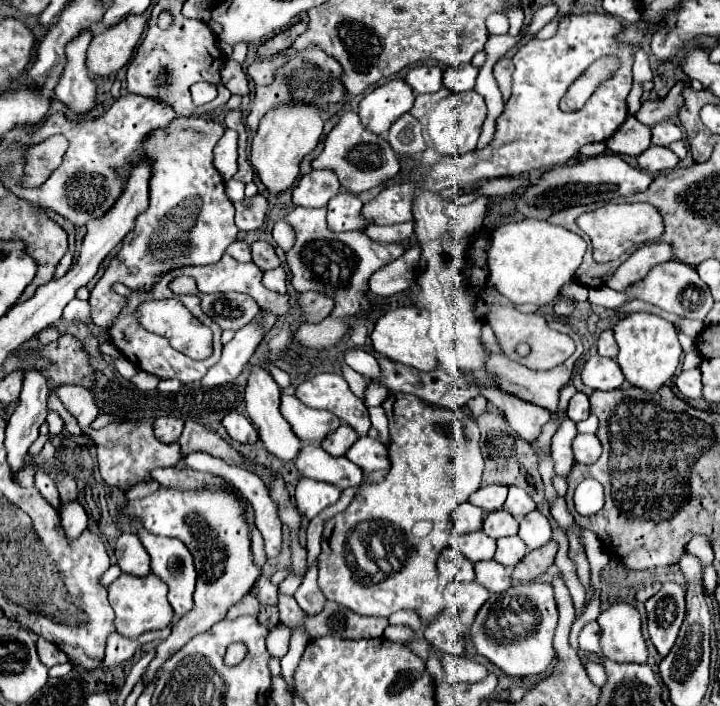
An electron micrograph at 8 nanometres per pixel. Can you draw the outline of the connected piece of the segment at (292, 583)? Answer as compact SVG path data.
M289 575L286 579L284 579L279 585L279 593L294 595L295 591L301 584L301 581L304 576L300 575Z

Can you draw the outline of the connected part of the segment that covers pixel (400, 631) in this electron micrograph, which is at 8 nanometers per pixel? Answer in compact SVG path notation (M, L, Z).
M389 625L385 629L385 637L389 641L401 641L401 643L405 643L405 641L413 639L413 631L409 627L405 627L405 625Z

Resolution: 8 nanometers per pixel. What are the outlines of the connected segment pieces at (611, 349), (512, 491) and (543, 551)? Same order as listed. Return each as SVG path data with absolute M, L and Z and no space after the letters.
M607 329L601 333L599 341L597 341L597 349L599 349L599 355L605 355L605 357L613 357L617 355L617 343L615 343L615 337L613 337L613 331Z
M509 487L509 495L507 495L507 501L505 501L505 509L515 517L515 519L521 519L523 515L535 511L535 501L519 487Z
M549 541L547 545L529 551L523 561L519 565L515 565L511 577L521 581L521 583L529 583L533 579L537 579L539 575L543 575L553 563L555 563L555 555L557 555L557 543Z

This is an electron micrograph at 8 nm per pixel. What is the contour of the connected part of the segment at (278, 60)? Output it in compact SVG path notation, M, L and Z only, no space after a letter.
M279 55L279 57L273 57L273 59L267 59L267 61L257 61L253 65L249 65L247 69L247 75L251 77L251 81L255 85L269 85L275 77L275 71L287 61L287 55Z

